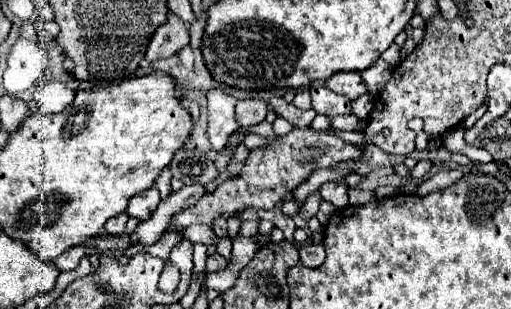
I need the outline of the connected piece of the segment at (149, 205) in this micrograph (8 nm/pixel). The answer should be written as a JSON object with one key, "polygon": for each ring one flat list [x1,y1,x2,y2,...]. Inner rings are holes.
{"polygon":[[153,186,147,190,145,196,133,196,127,206,127,214,137,220,147,220,153,210,159,206,159,190]]}

